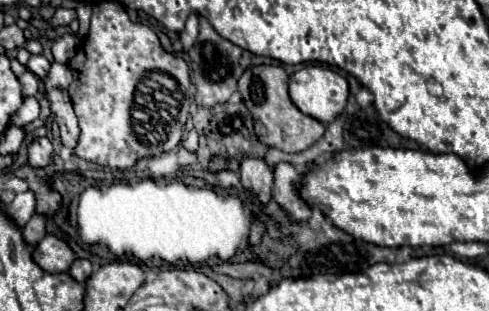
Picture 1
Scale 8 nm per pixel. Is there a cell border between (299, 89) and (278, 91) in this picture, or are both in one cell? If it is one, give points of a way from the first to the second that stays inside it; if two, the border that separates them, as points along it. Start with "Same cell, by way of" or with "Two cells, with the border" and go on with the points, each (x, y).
Two cells, with the border (290, 76), (289, 94), (294, 105), (304, 115), (309, 115), (327, 124)

